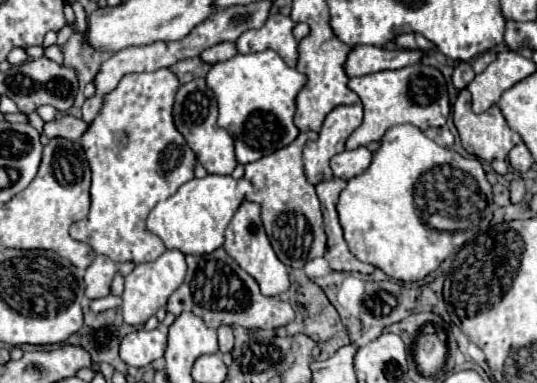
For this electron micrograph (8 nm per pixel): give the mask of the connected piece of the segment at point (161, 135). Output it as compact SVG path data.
M171 69L123 75L119 87L105 95L99 115L81 137L81 145L93 173L91 211L87 219L73 223L69 233L73 239L87 243L95 253L107 255L115 263L123 263L129 259L133 259L135 263L147 263L155 261L165 251L163 241L145 229L145 219L161 199L171 197L183 183L195 177L195 165L199 161L195 159L195 153L191 151L191 147L187 147L187 141L183 139L183 135L179 135L173 123L173 101L177 89L179 79Z

